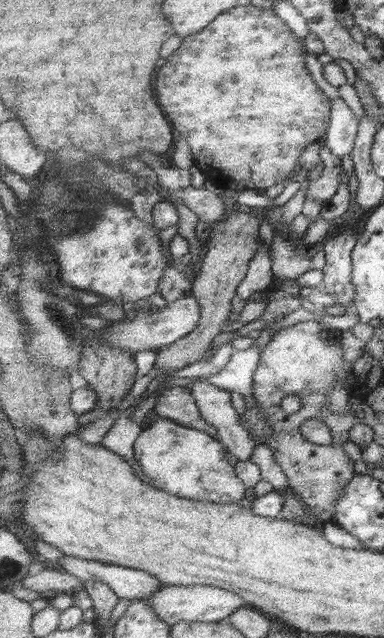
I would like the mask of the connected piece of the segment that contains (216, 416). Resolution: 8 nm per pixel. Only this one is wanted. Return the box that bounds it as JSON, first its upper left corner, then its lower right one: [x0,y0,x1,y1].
[189,378,257,461]

